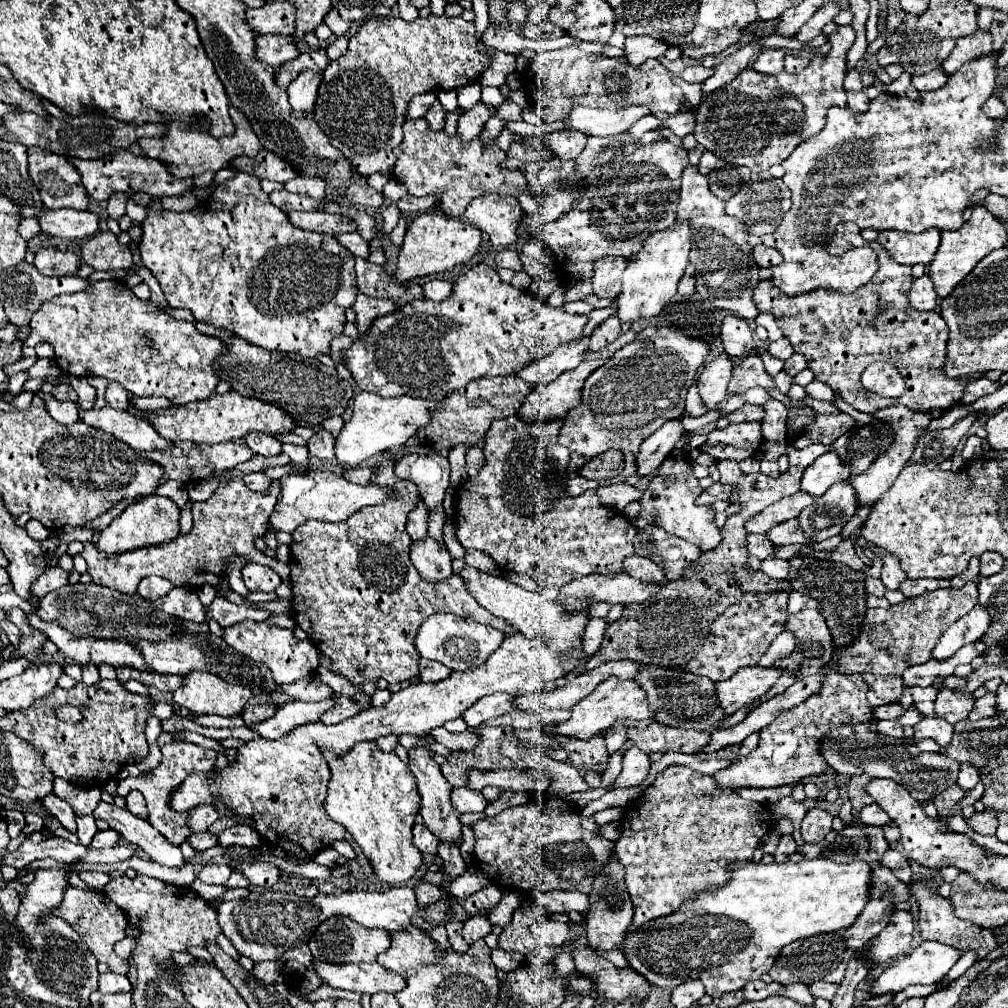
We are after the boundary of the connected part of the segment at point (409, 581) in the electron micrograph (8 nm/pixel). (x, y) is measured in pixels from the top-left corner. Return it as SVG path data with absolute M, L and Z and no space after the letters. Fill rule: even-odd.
M385 459L377 465L377 473L371 477L377 485L389 485L399 495L391 501L385 501L375 507L363 507L355 515L351 515L343 523L323 523L323 521L307 521L293 531L291 549L291 585L293 585L293 619L305 629L311 641L317 645L321 653L333 659L333 671L345 675L355 685L365 681L383 677L389 683L409 681L413 675L419 673L419 655L415 649L415 637L421 623L437 613L447 611L461 617L471 617L483 625L491 625L501 629L503 633L515 633L511 625L503 619L491 615L483 609L471 593L467 593L467 585L463 585L463 577L451 575L445 581L429 583L423 581L409 561L409 547L411 539L405 533L405 521L411 509L415 509L419 499L419 489L411 481L399 481L393 473L393 461Z

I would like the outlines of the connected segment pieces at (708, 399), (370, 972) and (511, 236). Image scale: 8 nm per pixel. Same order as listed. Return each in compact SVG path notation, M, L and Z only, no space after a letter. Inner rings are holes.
M721 353L713 361L709 361L703 369L703 373L697 379L697 387L701 391L703 403L707 409L715 409L727 395L727 385L733 375L733 359L727 353Z
M313 961L317 975L323 983L347 989L355 993L397 993L405 987L403 977L399 977L393 971L383 969L379 963L345 963L345 965L333 965L325 961Z
M487 193L467 205L465 217L485 231L495 247L507 247L517 239L515 229L521 219L521 207L515 197Z

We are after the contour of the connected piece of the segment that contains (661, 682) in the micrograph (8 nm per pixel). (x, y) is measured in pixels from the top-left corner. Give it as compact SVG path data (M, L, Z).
M639 665L639 677L635 681L647 693L647 703L655 711L655 721L667 727L685 727L697 731L711 731L725 721L723 707L717 703L715 683L707 677L697 677L683 669L671 669L661 665Z

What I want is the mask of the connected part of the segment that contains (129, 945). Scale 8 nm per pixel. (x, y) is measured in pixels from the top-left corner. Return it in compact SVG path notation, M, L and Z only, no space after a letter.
M126 937L122 941L116 943L116 945L114 946L114 951L118 956L124 959L129 959L131 951L133 951L135 945L135 939L131 937Z

